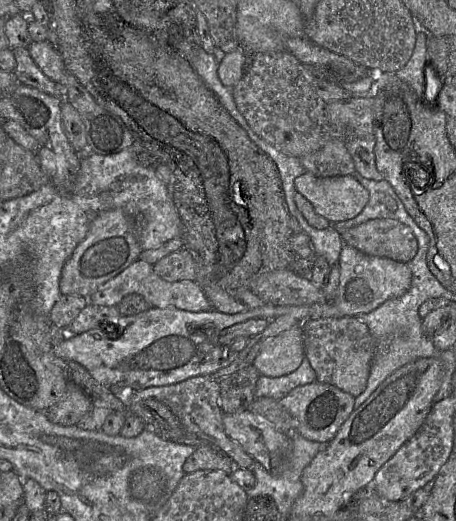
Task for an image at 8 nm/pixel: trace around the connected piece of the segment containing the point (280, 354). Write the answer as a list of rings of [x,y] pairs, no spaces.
[[[302,324],[265,340],[252,362],[261,375],[280,377],[295,371],[305,356]]]

